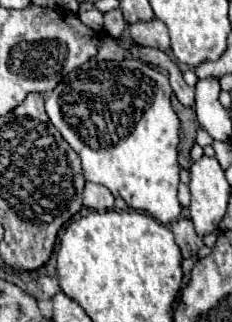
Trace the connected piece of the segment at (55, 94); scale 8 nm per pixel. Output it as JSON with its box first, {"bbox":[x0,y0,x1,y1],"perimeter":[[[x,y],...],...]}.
{"bbox":[46,59,182,223],"perimeter":[[[90,59],[74,73],[68,73],[46,99],[46,113],[68,145],[80,155],[84,177],[110,189],[114,197],[122,197],[128,207],[146,211],[160,223],[178,219],[182,207],[178,203],[178,141],[180,119],[172,109],[172,87],[168,77],[140,59],[98,61]]]}

